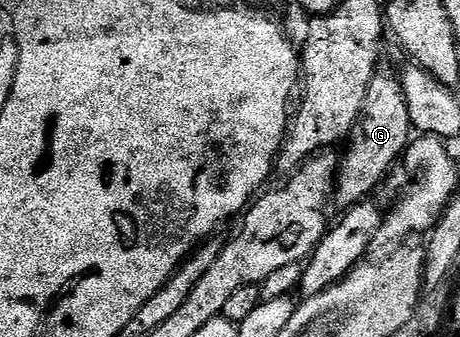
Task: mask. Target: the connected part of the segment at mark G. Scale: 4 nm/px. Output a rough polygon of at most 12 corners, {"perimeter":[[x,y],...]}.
{"perimeter":[[396,74],[372,78],[334,202],[373,197],[414,129]]}

